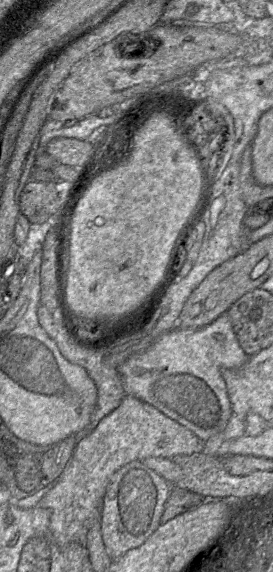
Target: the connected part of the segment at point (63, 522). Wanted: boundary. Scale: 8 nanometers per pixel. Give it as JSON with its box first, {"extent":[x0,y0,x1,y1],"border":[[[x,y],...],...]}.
{"extent":[36,395,204,546],"border":[[[125,395],[120,405],[104,417],[91,433],[78,437],[73,455],[64,471],[36,506],[50,511],[50,530],[59,546],[66,546],[70,543],[86,545],[89,525],[94,518],[99,517],[107,485],[118,469],[133,460],[143,461],[148,457],[172,458],[202,452],[204,443],[191,430],[169,418],[154,406],[134,396]]]}

